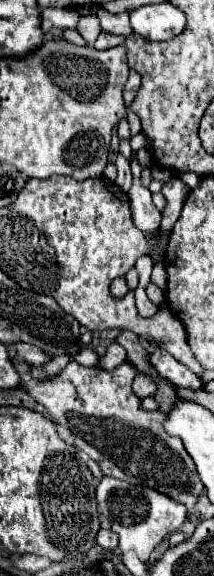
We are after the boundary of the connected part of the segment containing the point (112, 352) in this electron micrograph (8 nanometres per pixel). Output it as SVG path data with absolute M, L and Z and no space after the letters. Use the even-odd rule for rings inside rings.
M114 343L112 347L108 347L108 353L106 353L104 357L100 357L98 367L100 367L100 369L106 369L106 371L112 371L112 369L116 369L118 365L122 365L124 359L126 359L126 349L124 349L122 345Z

